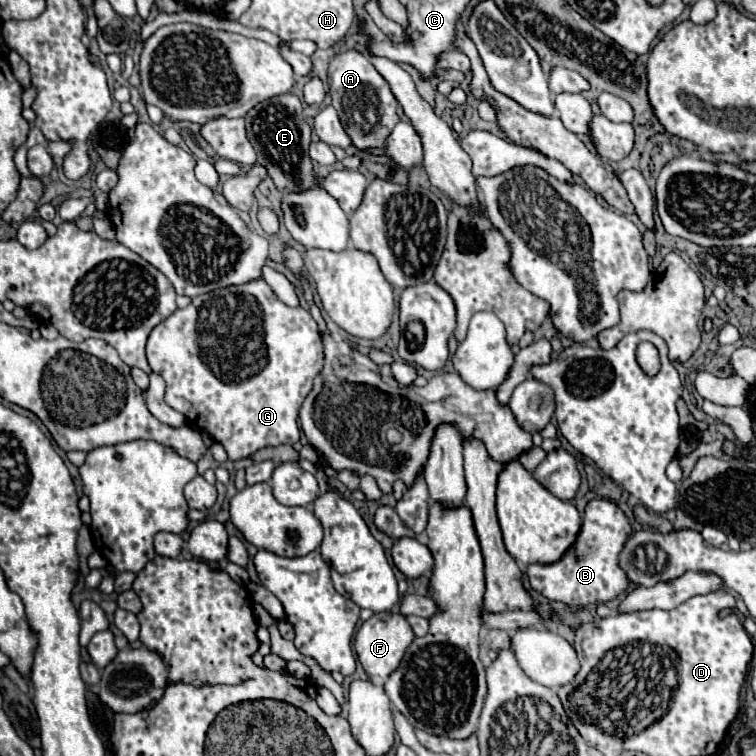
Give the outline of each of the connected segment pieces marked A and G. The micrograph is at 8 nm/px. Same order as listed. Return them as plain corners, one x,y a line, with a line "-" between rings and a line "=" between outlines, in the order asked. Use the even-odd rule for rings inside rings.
345,51
331,59
329,63
329,93
333,99
333,107
339,113
341,125
349,135
351,143
367,151
369,147
385,147
385,139
389,131
401,121
397,115
397,99
393,99
393,91
389,91
389,83
381,77
381,73
369,63
369,59
357,51
-
371,115
371,121
367,119
=
255,279
253,283
243,283
237,287
225,287
221,291
213,291
213,293
205,293
199,295
191,301
189,307
185,309
177,309
173,315
169,315
165,321
161,321
149,335
147,339
147,361
151,365
151,369
155,373
159,373
165,383
167,383
167,393
165,393
165,403
169,407
173,407
175,411
183,413
187,423
195,423
189,425
197,431
205,431
209,433
209,437
217,443
221,443
229,455
231,461
239,461
239,459
247,459
251,457
255,451
263,449
263,447
277,447
277,445
293,445
299,441
299,407
303,403
303,399
309,395
311,387
313,387
313,379
315,375
321,371
323,367
323,345
321,345
321,335
317,331
317,323
313,321
311,313
305,311
303,307
287,307
285,303
279,301
279,297
273,293
273,289
265,283
265,279

